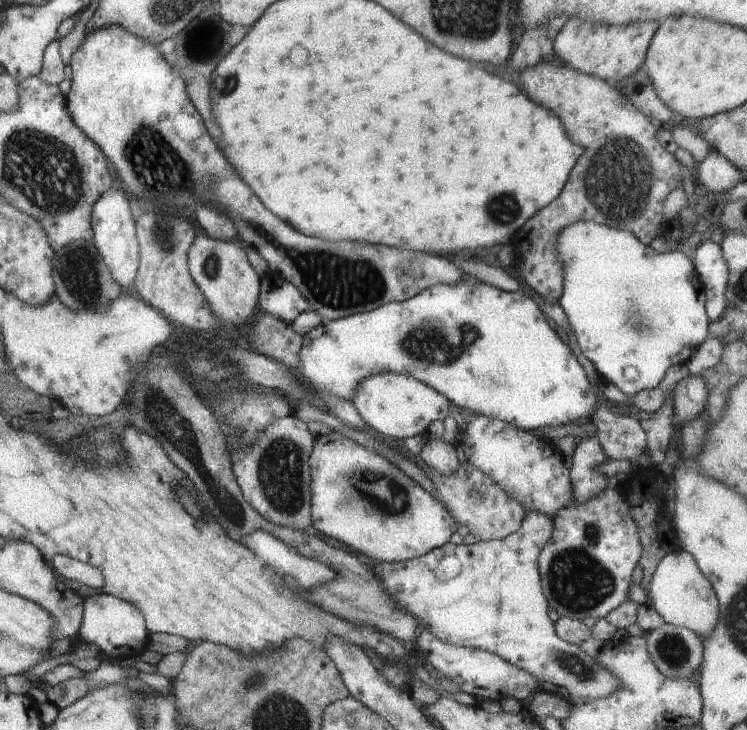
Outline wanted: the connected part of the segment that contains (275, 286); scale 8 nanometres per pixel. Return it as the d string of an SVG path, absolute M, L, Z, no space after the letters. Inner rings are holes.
M270 273L262 279L259 292L259 306L265 313L276 315L292 323L301 312L308 312L311 306L300 291L278 273Z

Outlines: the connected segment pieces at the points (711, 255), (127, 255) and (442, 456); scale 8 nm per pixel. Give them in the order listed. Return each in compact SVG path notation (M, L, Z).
M708 238L693 253L693 265L705 290L705 311L710 321L722 319L728 309L725 297L729 270L724 262L722 245Z
M111 187L98 199L92 209L91 225L93 243L109 268L112 278L125 293L133 293L134 279L139 267L139 242L135 221L129 207L129 196L126 196L125 190L124 192L118 192L118 190L112 190Z
M430 438L421 452L418 453L418 458L432 471L449 477L456 474L461 465L462 457L457 445L448 445L443 439Z

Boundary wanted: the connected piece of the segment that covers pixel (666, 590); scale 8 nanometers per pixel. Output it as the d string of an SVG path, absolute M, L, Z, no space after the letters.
M684 550L666 555L658 563L649 584L648 600L648 605L666 623L691 630L703 642L712 636L719 621L719 602L713 586L698 568L695 558Z

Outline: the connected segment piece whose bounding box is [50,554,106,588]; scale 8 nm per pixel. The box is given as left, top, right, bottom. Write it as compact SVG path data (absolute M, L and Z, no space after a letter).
M56 554L51 558L51 567L62 577L79 582L92 588L105 586L105 578L99 568L78 561L65 554Z

